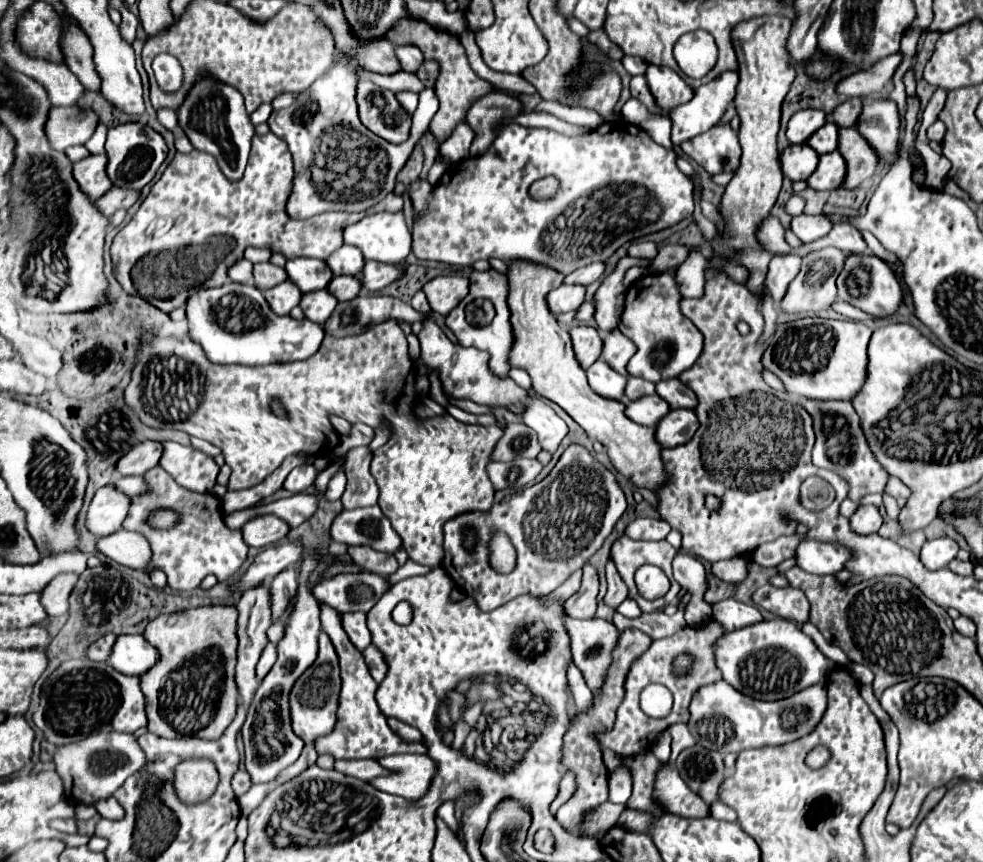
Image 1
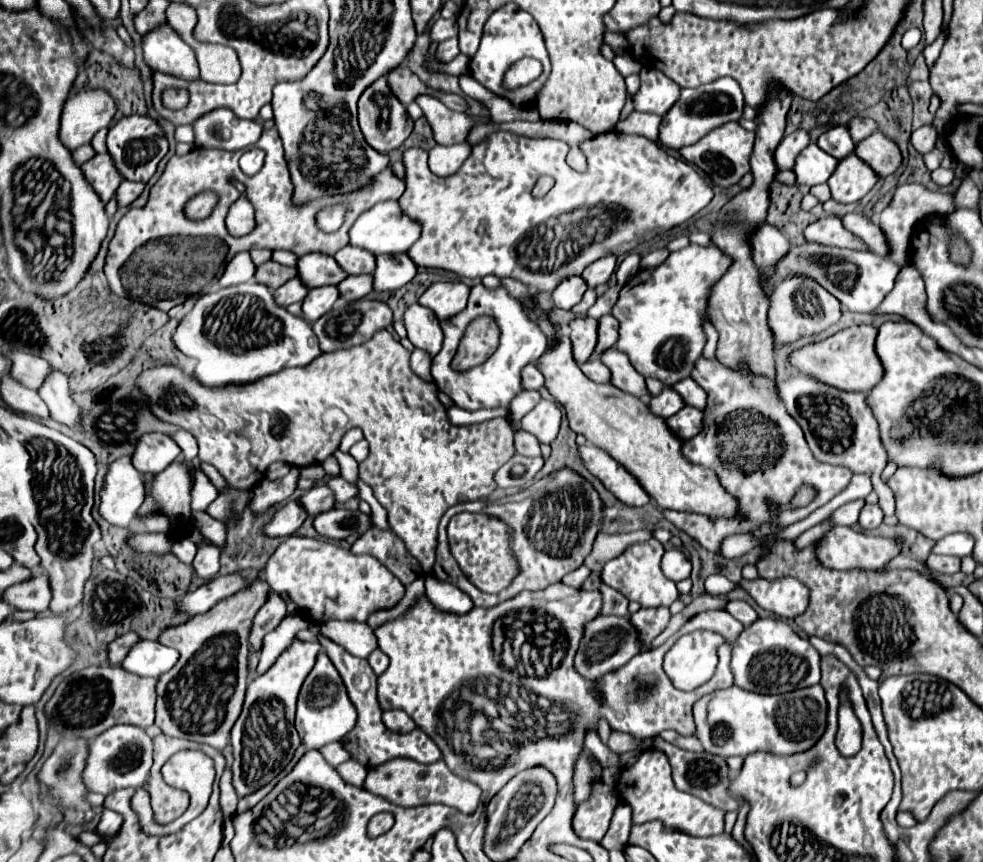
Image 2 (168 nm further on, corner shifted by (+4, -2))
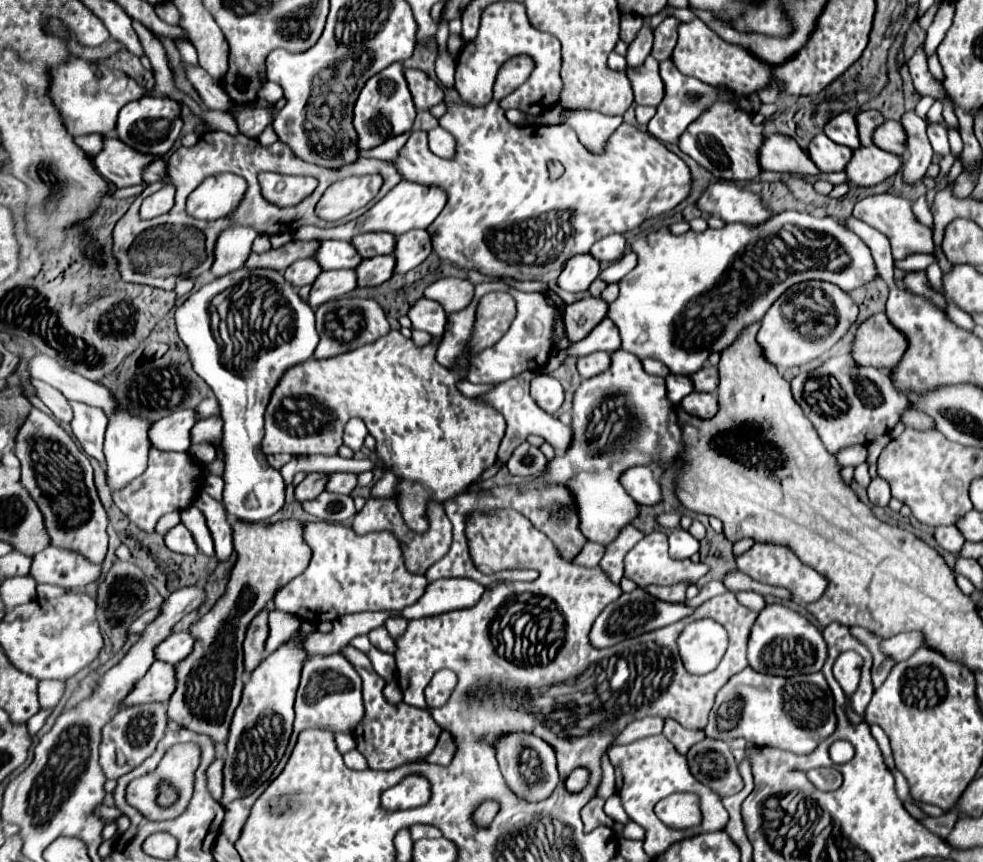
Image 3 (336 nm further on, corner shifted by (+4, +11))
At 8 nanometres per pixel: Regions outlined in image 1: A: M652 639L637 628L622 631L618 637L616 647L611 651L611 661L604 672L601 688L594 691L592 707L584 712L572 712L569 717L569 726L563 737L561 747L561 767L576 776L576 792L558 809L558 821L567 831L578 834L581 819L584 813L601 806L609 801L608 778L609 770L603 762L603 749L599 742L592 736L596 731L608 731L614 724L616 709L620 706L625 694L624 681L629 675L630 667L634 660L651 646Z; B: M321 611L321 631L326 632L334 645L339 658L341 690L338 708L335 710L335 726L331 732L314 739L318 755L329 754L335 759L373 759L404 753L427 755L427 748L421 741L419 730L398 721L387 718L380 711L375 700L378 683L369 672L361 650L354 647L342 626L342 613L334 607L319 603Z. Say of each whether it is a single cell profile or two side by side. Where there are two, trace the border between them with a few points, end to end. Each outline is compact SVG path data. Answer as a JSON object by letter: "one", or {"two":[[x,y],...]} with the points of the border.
{"A":"one","B":{"two":[[387,718],[387,725],[403,741],[420,741]]}}

